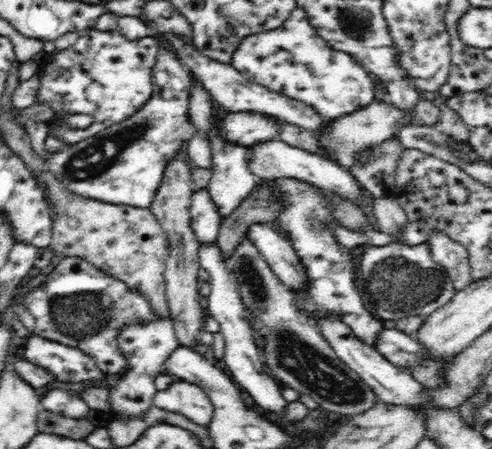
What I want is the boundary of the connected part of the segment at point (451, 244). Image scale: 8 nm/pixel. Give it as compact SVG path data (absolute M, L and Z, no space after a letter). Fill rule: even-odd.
M432 229L427 240L431 258L436 264L446 268L446 274L458 292L472 281L468 251L462 244L454 241L448 234Z

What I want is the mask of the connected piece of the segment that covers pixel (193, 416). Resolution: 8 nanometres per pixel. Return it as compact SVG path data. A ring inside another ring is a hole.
M175 380L168 388L156 391L153 406L180 414L201 426L209 426L214 415L210 397L197 384Z

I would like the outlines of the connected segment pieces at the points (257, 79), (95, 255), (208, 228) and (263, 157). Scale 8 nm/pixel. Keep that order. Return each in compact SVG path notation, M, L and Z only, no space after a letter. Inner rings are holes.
M296 8L281 27L239 40L231 63L248 81L309 104L323 118L340 118L375 100L372 76L356 59L332 49L310 24L308 14Z
M48 168L40 171L37 178L54 206L51 247L55 252L62 257L86 259L97 269L118 277L128 285L128 289L142 293L160 318L168 318L164 272L169 244L151 209L82 197L54 179Z
M198 189L191 196L191 227L201 246L217 242L222 217L207 189Z
M272 139L271 141L264 141L252 145L250 157L248 157L248 169L250 169L250 172L254 173L254 176L256 176L258 180L290 177L292 179L318 185L318 187L326 191L338 194L338 196L346 200L351 200L366 213L370 211L372 196L369 196L366 190L360 186L360 183L350 170L338 164L336 161L332 161L332 159L326 159L326 157L322 157L322 155L290 146L284 141Z

